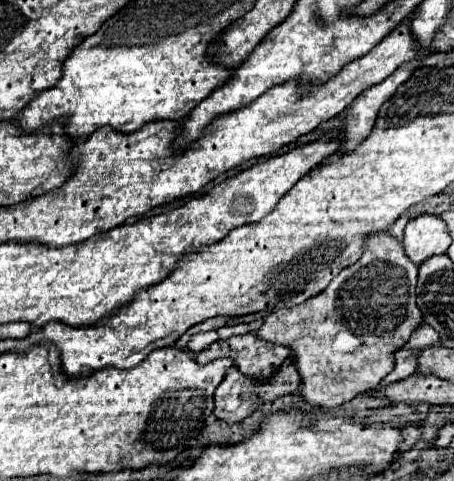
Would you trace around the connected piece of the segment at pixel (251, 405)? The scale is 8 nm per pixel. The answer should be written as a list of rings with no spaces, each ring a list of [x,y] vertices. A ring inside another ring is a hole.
[[[230,367],[214,395],[214,415],[226,423],[238,423],[250,415],[258,403],[258,387],[236,367]]]

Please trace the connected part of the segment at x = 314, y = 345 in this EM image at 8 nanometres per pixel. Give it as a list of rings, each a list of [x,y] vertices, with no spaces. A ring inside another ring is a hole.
[[[376,231],[374,235],[366,237],[364,253],[358,263],[342,269],[322,293],[306,299],[302,305],[272,311],[256,335],[264,341],[276,341],[292,351],[294,365],[302,379],[300,397],[306,403],[326,409],[338,407],[364,391],[376,389],[382,377],[394,367],[392,353],[398,351],[410,339],[412,331],[422,323],[422,313],[416,305],[416,279],[418,265],[410,263],[402,241],[390,235],[390,231]],[[340,333],[346,333],[346,345],[334,345],[334,339]]]

